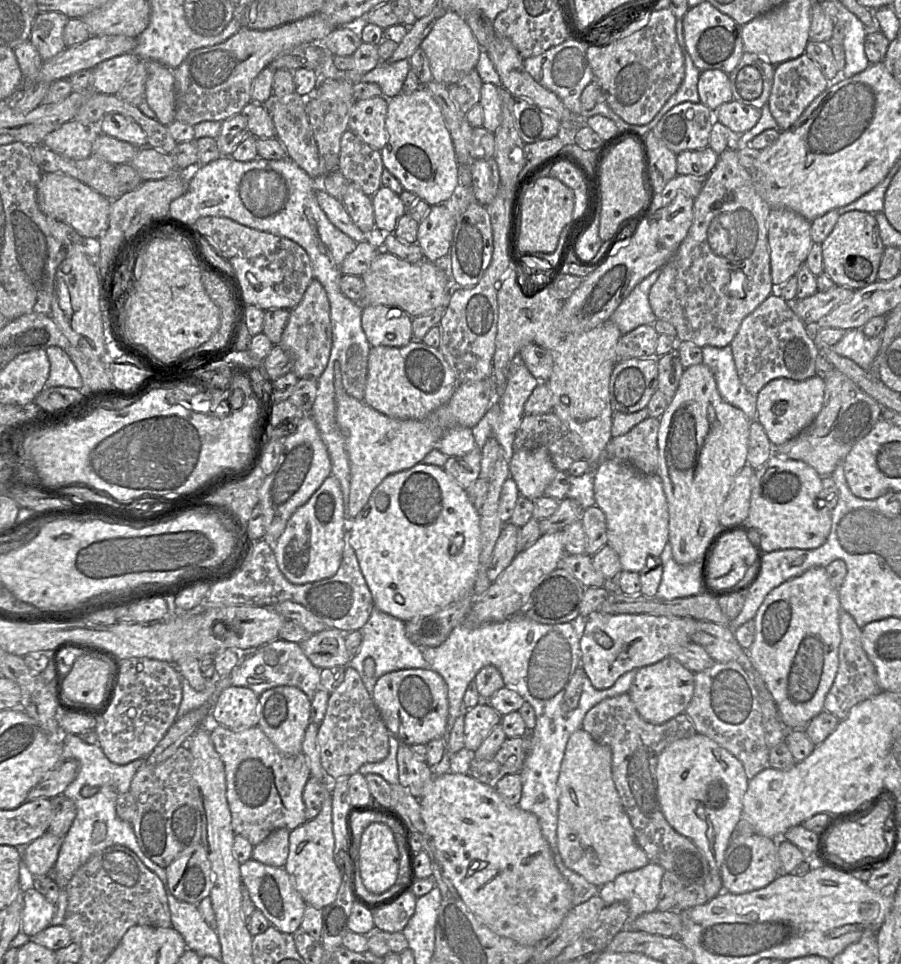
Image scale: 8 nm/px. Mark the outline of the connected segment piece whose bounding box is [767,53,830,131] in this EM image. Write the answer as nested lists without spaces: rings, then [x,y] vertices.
[[[806,54],[775,66],[774,82],[767,105],[777,122],[778,130],[789,129],[811,102],[830,85],[819,66]]]

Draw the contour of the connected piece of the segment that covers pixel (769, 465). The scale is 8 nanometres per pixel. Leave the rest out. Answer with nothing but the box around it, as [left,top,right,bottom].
[746,455,832,553]

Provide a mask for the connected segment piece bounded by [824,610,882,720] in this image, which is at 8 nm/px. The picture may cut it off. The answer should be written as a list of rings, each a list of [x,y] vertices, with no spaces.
[[[841,610],[839,622],[842,638],[838,653],[838,672],[831,689],[826,695],[824,710],[832,713],[839,720],[843,720],[848,716],[853,706],[879,694],[882,690],[878,684],[875,666],[862,646],[862,629],[845,610]]]

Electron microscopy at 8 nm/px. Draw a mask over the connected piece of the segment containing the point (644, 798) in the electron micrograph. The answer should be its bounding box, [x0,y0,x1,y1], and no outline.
[582,693,710,886]

